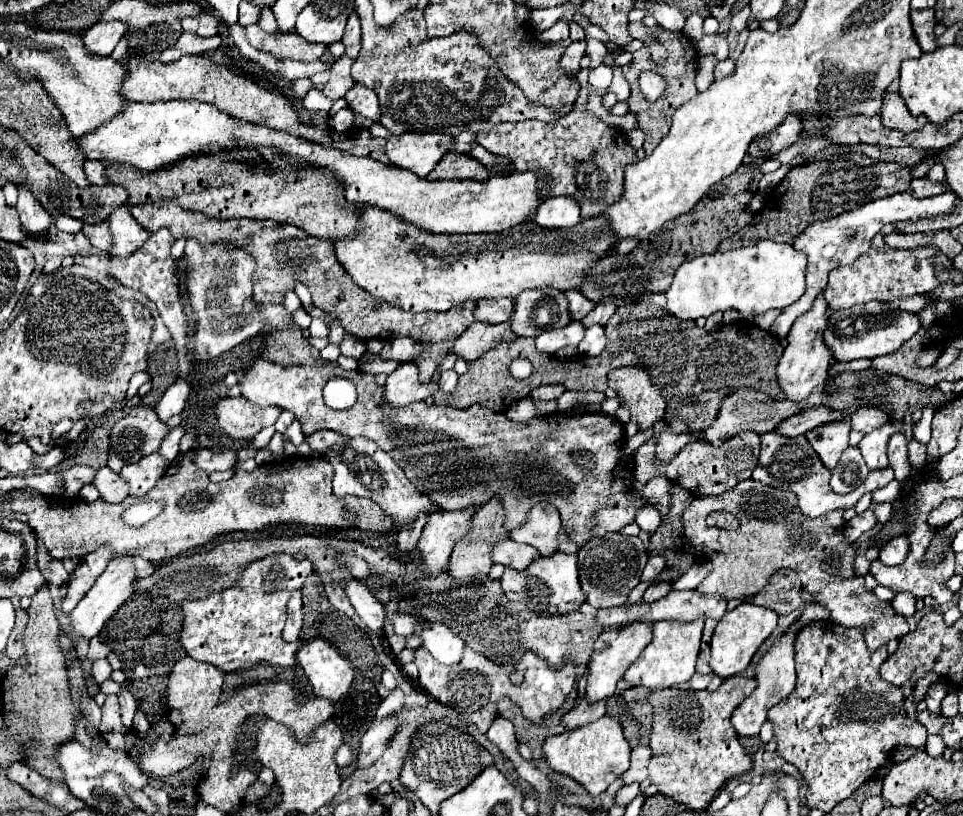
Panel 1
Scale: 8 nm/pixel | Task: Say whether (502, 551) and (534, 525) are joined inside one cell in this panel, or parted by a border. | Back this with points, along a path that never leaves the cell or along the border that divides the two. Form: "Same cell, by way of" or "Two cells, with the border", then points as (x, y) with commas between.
Two cells, with the border (509, 539), (514, 540), (518, 543), (529, 544), (529, 546), (536, 548), (539, 551), (540, 555)

